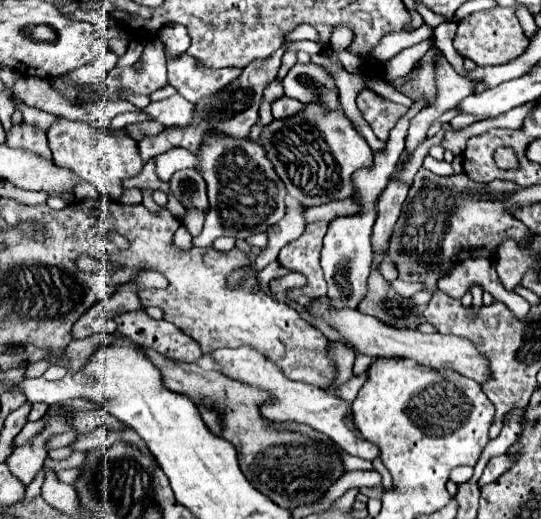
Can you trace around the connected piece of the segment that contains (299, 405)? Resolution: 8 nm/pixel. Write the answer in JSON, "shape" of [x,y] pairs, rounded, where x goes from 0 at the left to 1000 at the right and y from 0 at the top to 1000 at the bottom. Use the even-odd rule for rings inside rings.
{"shape":[[[445,667],[445,671],[434,671],[434,674],[409,671],[409,674],[394,678],[390,686],[409,705],[409,717],[420,721],[423,728],[434,728],[442,736],[475,744],[482,751],[497,751],[497,759],[505,763],[505,771],[494,775],[494,778],[486,778],[486,798],[497,809],[512,809],[512,813],[530,809],[530,813],[567,817],[571,825],[579,825],[579,829],[601,836],[604,844],[612,844],[623,859],[630,859],[649,879],[660,879],[660,882],[671,882],[671,886],[693,886],[693,882],[701,882],[697,859],[686,855],[686,852],[678,852],[667,840],[667,832],[660,829],[660,821],[645,825],[641,805],[652,805],[652,794],[649,794],[649,778],[638,778],[638,771],[627,771],[627,767],[612,763],[608,755],[601,755],[597,748],[575,744],[567,736],[534,732],[516,705],[508,705],[490,686],[482,686],[471,671],[457,671],[457,667]]]}

